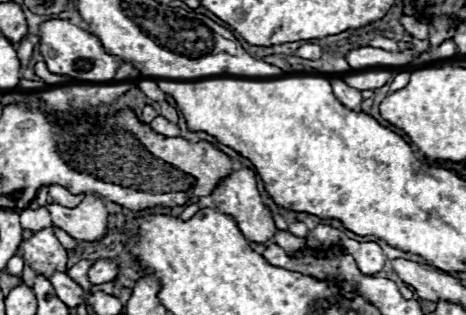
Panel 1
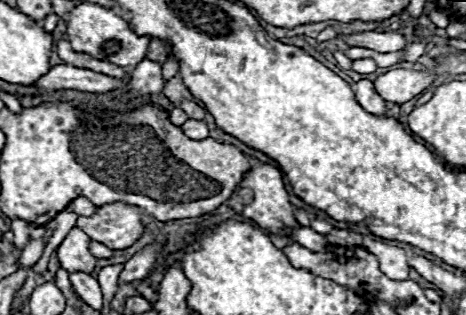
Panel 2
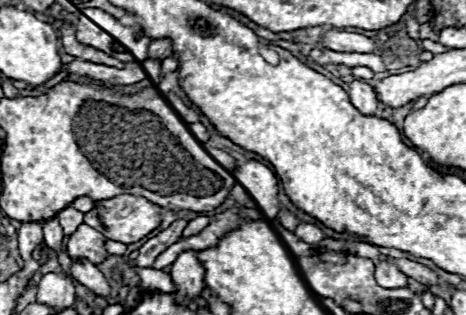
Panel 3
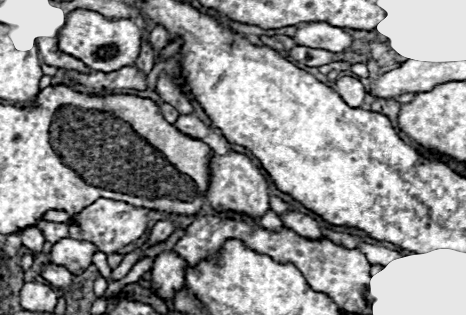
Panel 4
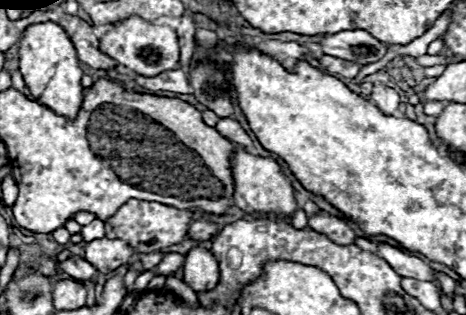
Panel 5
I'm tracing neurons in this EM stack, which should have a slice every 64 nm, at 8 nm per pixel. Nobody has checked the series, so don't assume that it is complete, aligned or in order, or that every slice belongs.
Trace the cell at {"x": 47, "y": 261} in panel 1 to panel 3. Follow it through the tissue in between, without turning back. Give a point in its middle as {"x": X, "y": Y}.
{"x": 85, "y": 245}

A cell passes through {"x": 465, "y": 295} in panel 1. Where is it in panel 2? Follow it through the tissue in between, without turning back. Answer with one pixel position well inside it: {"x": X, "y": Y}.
{"x": 450, "y": 283}

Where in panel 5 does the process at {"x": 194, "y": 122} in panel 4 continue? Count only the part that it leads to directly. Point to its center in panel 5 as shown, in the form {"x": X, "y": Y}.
{"x": 229, "y": 128}

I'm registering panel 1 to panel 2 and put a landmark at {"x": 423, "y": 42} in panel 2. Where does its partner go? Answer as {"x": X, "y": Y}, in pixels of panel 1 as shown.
{"x": 401, "y": 58}

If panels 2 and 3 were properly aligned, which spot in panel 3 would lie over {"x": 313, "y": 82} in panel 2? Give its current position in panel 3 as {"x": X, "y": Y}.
{"x": 307, "y": 87}

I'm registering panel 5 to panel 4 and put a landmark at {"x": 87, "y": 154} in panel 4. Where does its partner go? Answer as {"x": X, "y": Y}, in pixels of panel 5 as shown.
{"x": 121, "y": 155}

